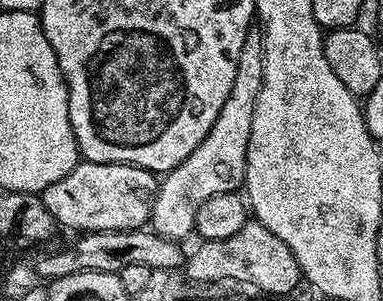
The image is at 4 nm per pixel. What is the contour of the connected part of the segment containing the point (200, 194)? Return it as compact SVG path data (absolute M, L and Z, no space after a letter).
M260 27L250 28L237 59L235 82L231 82L231 94L215 118L215 126L191 150L191 154L179 166L164 173L157 189L151 217L152 231L169 240L184 241L184 236L193 236L197 227L197 211L207 198L215 194L236 192L244 185L247 170L247 142L251 142L251 118L255 118L255 102L259 102L259 90L263 86L263 58L265 38Z

